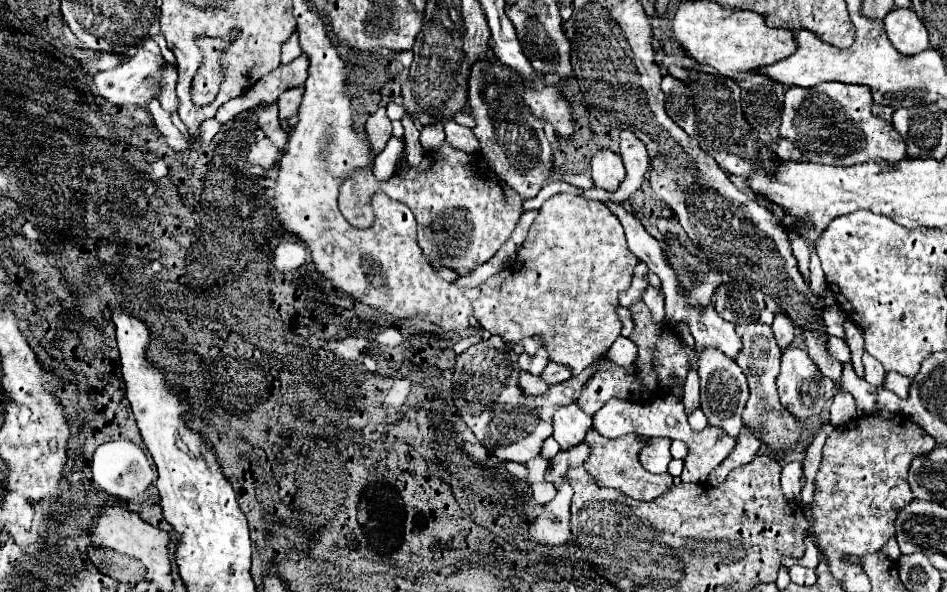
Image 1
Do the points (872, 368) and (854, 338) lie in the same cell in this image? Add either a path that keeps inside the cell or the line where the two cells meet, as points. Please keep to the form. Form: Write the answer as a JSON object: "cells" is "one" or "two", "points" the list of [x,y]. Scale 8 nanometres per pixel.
{"cells":"two","points":[[864,377],[865,372],[862,358],[865,353]]}

